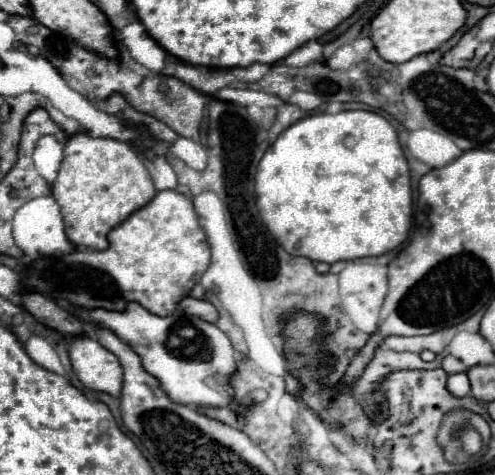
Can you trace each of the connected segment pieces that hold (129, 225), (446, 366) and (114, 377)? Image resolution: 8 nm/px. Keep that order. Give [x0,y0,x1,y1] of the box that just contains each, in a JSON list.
[[23,190,211,316],[441,356,467,374],[69,338,123,398]]

